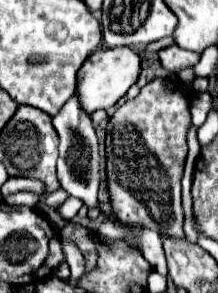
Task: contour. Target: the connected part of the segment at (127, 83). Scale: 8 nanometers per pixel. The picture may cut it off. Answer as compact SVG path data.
M104 48L96 50L80 68L78 76L78 90L80 92L80 104L84 104L84 110L92 114L100 108L114 106L138 80L142 72L142 58L132 48Z

